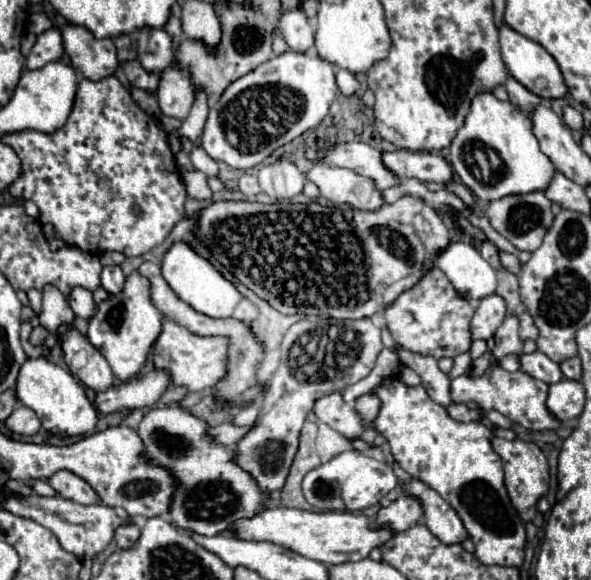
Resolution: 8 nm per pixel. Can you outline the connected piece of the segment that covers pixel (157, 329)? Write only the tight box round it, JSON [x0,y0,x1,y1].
[87,271,163,381]

